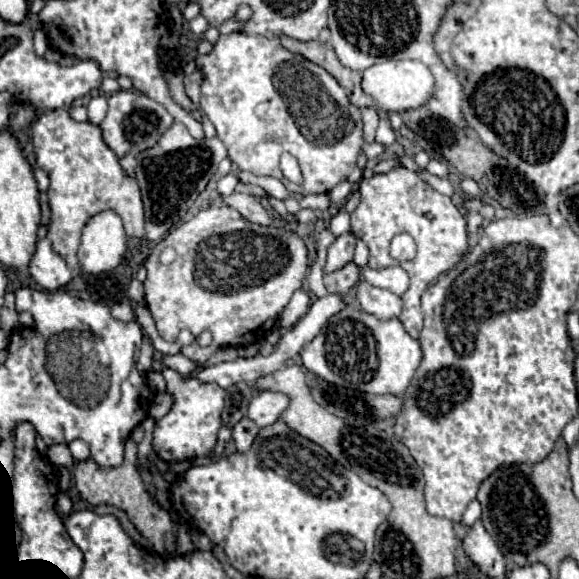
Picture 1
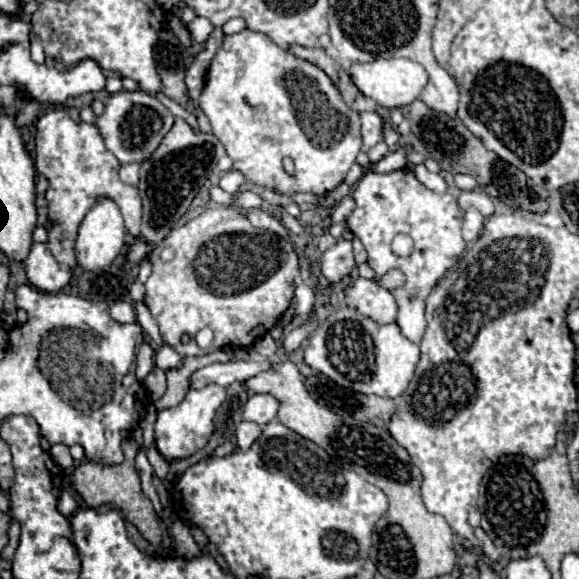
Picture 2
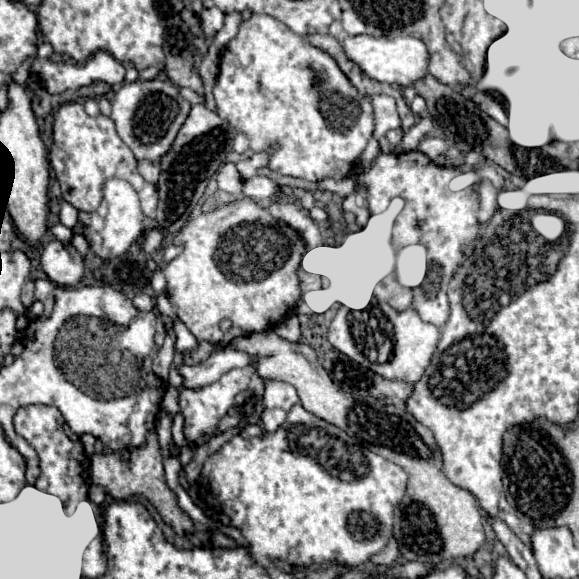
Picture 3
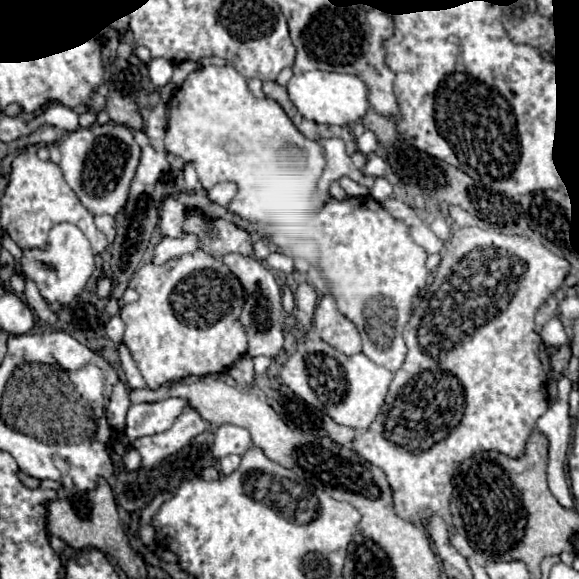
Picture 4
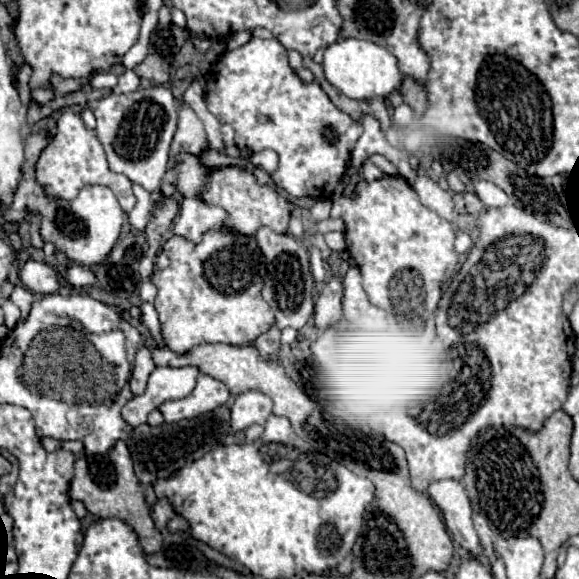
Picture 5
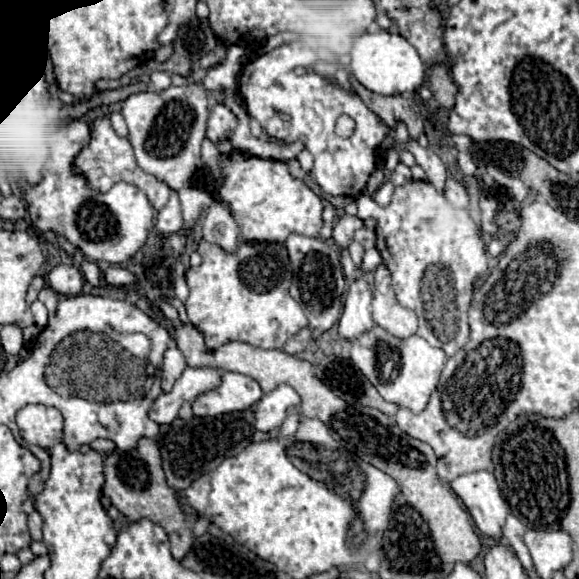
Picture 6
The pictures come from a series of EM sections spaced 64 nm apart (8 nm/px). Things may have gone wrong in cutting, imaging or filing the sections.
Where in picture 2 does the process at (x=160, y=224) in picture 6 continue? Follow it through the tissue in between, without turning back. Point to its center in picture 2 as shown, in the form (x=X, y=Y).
(x=129, y=173)

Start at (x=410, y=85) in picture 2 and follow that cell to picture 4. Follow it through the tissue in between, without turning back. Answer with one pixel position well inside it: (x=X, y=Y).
(x=330, y=99)

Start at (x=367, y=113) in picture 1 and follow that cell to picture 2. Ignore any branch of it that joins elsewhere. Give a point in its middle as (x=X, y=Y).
(x=372, y=124)

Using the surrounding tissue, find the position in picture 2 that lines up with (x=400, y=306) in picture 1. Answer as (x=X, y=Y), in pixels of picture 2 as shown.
(x=400, y=306)

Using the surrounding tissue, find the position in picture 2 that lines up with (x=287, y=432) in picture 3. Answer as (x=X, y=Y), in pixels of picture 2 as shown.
(x=263, y=447)

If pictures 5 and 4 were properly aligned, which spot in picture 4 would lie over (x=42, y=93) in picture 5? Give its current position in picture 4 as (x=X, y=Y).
(x=4, y=133)

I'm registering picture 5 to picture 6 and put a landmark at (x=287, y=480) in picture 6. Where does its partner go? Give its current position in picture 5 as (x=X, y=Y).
(x=256, y=481)

